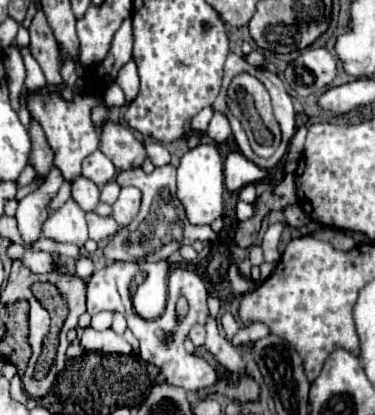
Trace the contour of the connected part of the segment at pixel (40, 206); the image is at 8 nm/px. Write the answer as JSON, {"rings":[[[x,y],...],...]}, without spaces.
{"rings":[[[52,168],[48,178],[44,180],[44,184],[36,192],[32,192],[26,198],[20,200],[18,212],[16,212],[16,220],[18,220],[20,234],[22,234],[22,238],[28,244],[42,236],[40,228],[42,228],[44,220],[48,218],[50,200],[56,196],[56,192],[62,186],[62,182],[64,182],[64,178],[62,178],[60,170]]]}

